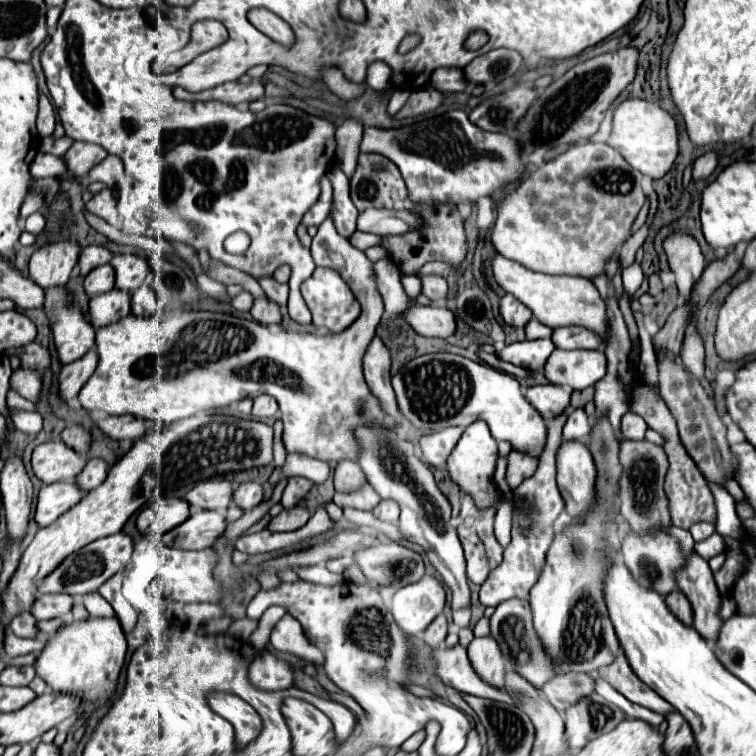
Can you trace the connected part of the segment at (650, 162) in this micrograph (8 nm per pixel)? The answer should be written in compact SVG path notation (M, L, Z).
M627 98L613 110L611 132L605 142L611 148L619 150L619 154L623 154L631 168L651 178L665 176L671 170L679 152L675 120L657 102L647 102L639 98Z

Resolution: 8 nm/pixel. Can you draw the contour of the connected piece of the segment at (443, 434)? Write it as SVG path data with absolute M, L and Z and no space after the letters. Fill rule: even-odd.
M449 426L449 428L443 428L443 430L431 432L431 434L421 434L419 446L423 450L425 460L431 466L445 466L447 456L455 448L461 434L463 434L463 428L459 428L459 426Z

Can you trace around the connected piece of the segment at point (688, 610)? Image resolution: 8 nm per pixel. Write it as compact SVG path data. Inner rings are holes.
M673 590L667 598L665 598L669 610L685 624L685 626L691 626L693 624L693 608L687 600L687 596L681 592L681 590Z

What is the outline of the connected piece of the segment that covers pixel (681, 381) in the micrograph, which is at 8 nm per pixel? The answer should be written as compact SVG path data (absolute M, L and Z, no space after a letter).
M659 360L659 392L667 404L667 408L673 412L673 418L677 420L677 428L679 428L679 438L683 442L683 446L687 448L689 456L695 460L695 464L699 466L701 474L711 480L711 482L719 482L723 484L725 478L731 478L733 472L733 454L729 450L729 442L725 438L727 426L721 422L713 400L705 394L705 390L699 386L697 380L693 380L681 360Z

